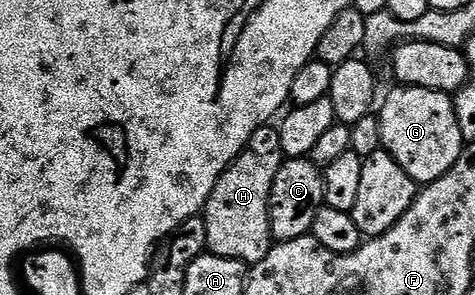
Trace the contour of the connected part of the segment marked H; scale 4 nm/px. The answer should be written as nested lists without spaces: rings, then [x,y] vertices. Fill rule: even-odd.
[[[265,126],[257,130],[250,138],[250,142],[241,150],[238,159],[221,174],[202,209],[208,239],[207,251],[211,255],[234,258],[249,266],[262,262],[262,258],[266,258],[266,254],[272,249],[274,243],[268,217],[268,203],[274,186],[274,178],[278,178],[278,170],[284,164],[285,159],[279,127]]]

